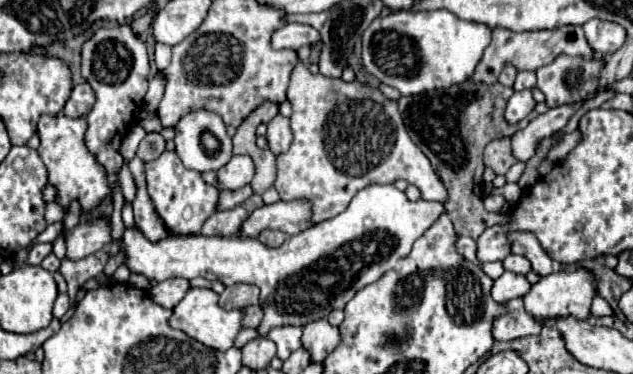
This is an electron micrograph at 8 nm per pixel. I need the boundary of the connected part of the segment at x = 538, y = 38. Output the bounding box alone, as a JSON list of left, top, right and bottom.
[471,26,605,84]

